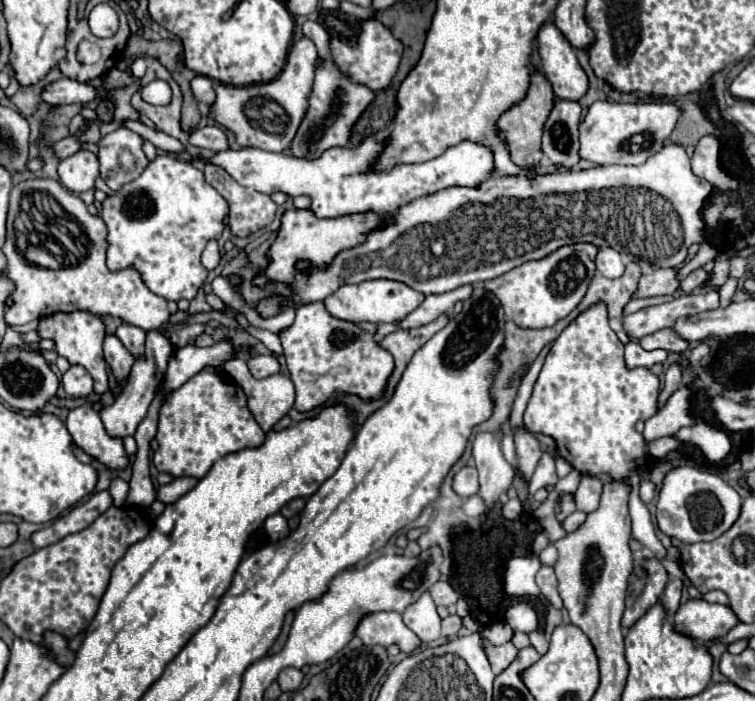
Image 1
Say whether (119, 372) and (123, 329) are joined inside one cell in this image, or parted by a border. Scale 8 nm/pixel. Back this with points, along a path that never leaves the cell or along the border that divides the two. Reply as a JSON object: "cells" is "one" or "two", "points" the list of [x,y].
{"cells":"two","points":[[116,335],[122,341],[122,344],[125,344],[126,348],[135,357]]}

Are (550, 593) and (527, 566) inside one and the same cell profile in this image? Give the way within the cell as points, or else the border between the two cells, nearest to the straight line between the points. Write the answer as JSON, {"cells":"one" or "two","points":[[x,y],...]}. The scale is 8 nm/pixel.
{"cells":"two","points":[[540,597],[541,592],[537,589],[535,577],[538,573],[538,570],[541,568],[541,565]]}

